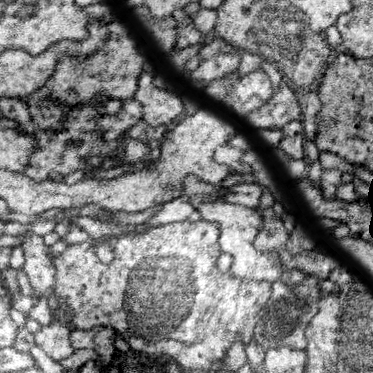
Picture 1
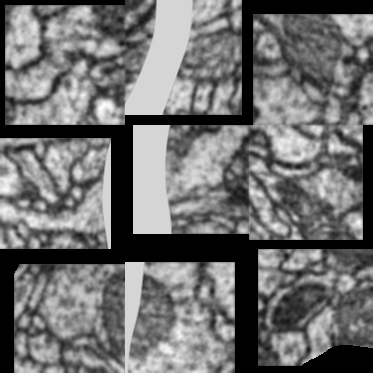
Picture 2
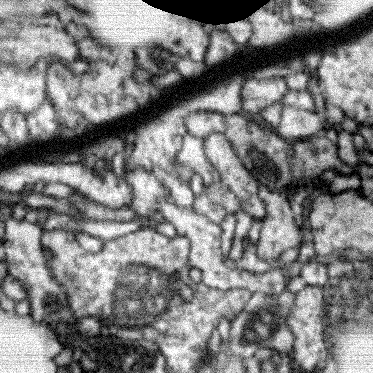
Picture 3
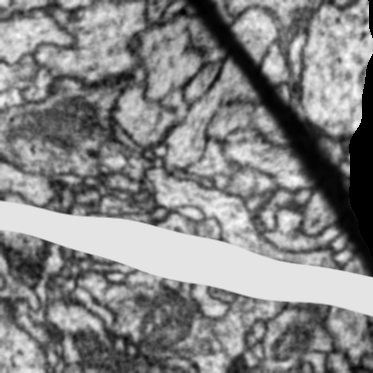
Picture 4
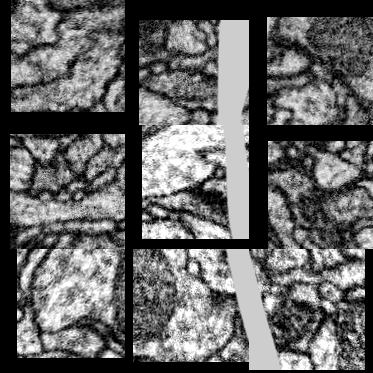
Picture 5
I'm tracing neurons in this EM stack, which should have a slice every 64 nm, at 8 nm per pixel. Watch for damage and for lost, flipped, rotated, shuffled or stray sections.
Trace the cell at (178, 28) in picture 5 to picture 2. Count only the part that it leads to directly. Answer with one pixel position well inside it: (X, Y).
(201, 7)

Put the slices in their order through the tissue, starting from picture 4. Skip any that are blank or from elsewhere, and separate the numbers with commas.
4, 3, 1, 5, 2

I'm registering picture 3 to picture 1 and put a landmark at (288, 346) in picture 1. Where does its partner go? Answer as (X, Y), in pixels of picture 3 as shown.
(275, 344)

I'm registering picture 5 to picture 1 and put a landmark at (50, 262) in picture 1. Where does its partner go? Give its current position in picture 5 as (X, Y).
(45, 253)

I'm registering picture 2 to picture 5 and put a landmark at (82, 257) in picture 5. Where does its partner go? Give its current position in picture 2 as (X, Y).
(77, 288)

